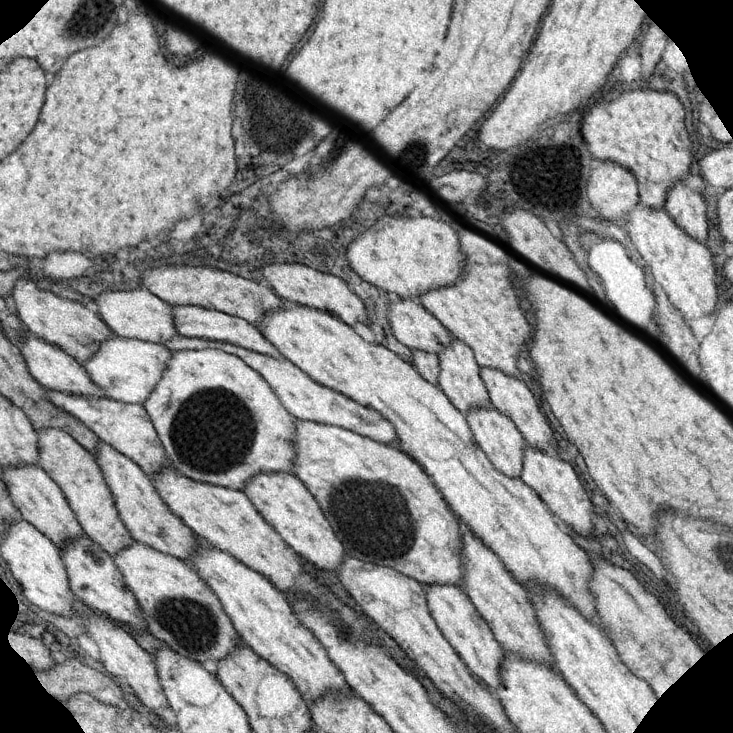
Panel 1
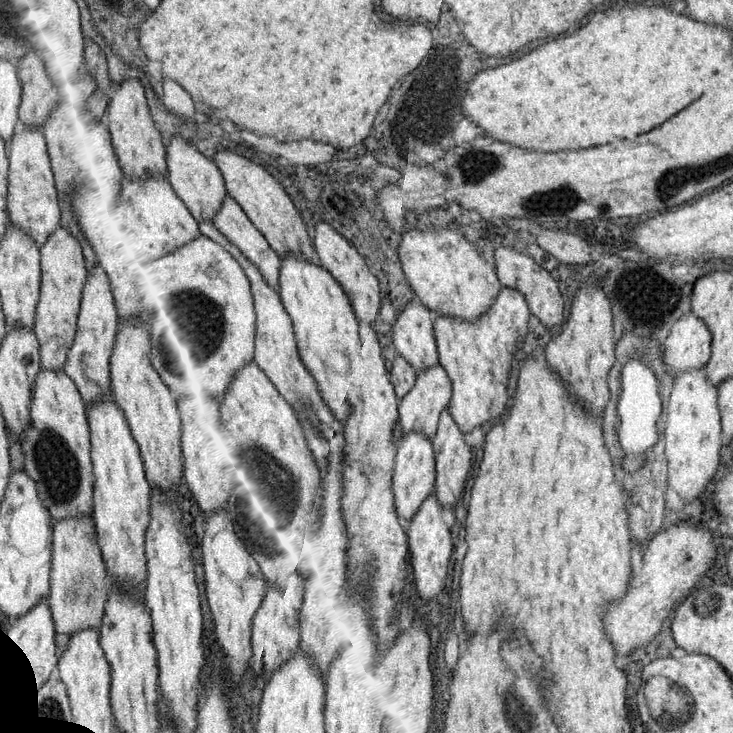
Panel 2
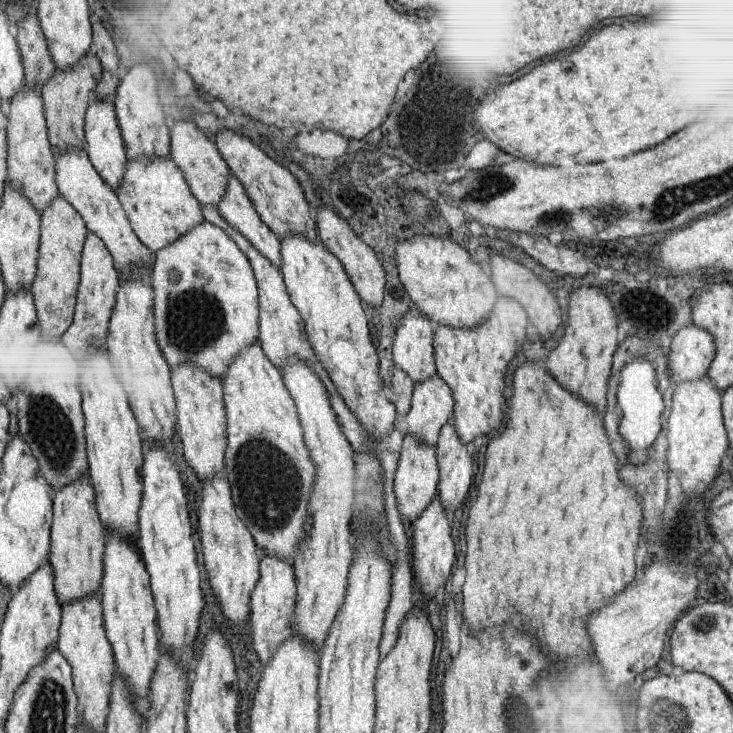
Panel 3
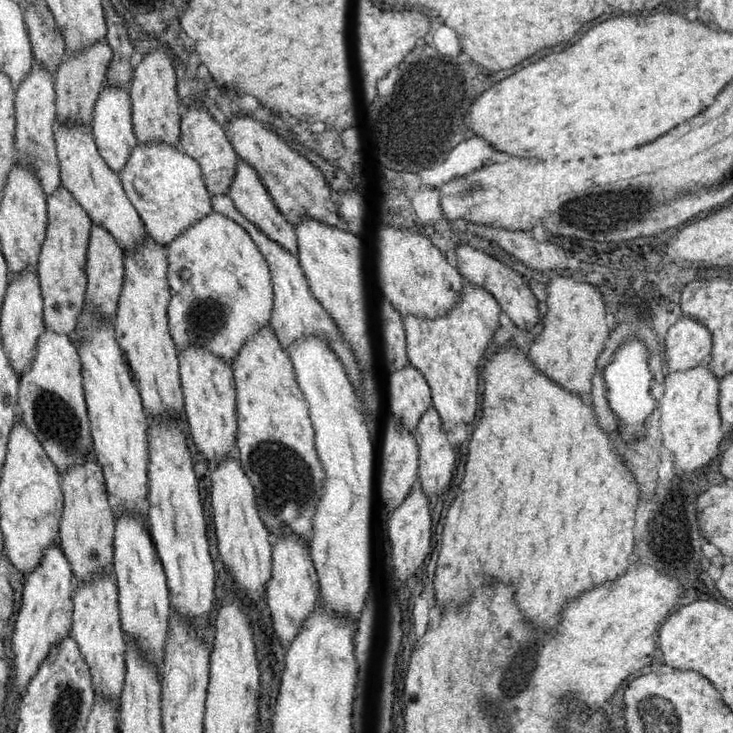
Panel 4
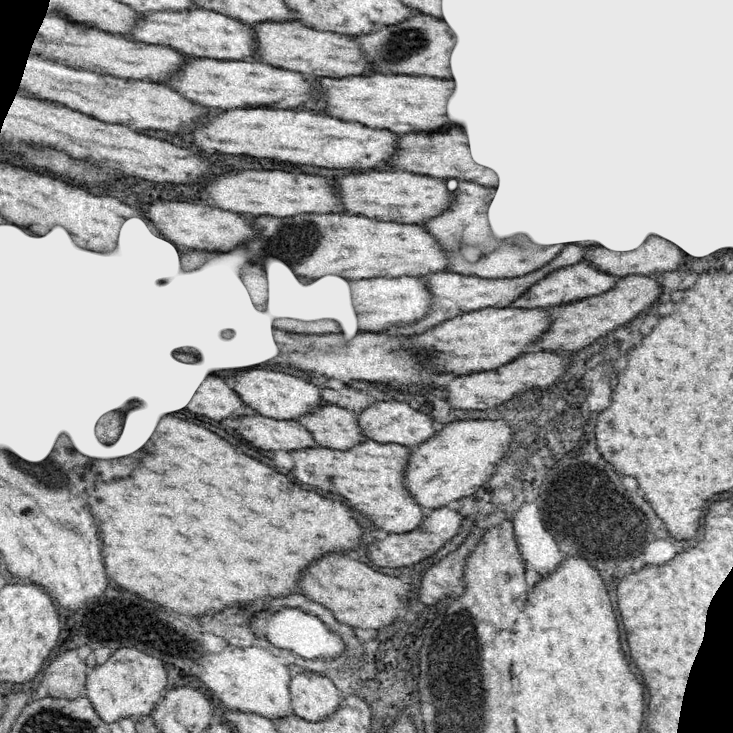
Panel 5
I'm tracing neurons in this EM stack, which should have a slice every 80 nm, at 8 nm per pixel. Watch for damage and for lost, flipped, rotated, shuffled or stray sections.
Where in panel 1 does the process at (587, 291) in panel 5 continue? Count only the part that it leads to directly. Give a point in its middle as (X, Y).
(194, 322)

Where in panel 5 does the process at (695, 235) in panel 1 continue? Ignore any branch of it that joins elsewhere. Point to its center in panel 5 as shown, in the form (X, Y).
(258, 732)

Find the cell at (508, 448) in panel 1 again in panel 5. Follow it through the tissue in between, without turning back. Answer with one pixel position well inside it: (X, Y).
(286, 396)

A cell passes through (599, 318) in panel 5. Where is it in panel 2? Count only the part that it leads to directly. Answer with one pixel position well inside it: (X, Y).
(261, 198)

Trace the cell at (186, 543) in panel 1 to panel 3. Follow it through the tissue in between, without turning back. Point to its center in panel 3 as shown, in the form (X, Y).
(98, 284)

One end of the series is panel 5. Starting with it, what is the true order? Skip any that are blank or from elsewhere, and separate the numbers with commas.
5, 4, 3, 2, 1

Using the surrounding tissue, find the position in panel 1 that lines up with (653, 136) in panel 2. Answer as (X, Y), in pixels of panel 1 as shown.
(448, 43)

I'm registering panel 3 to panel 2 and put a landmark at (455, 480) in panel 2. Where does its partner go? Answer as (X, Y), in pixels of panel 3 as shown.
(455, 500)

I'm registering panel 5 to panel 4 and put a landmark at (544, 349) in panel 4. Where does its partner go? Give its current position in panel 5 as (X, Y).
(334, 559)

